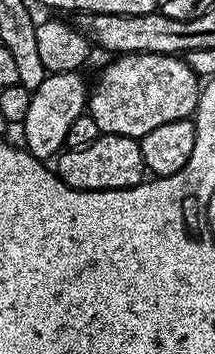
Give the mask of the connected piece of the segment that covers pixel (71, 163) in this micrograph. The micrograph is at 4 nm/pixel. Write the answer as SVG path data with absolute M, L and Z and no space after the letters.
M100 134L93 145L60 151L54 160L53 171L59 176L60 183L72 187L74 191L125 191L144 182L148 174L138 139L104 134Z

